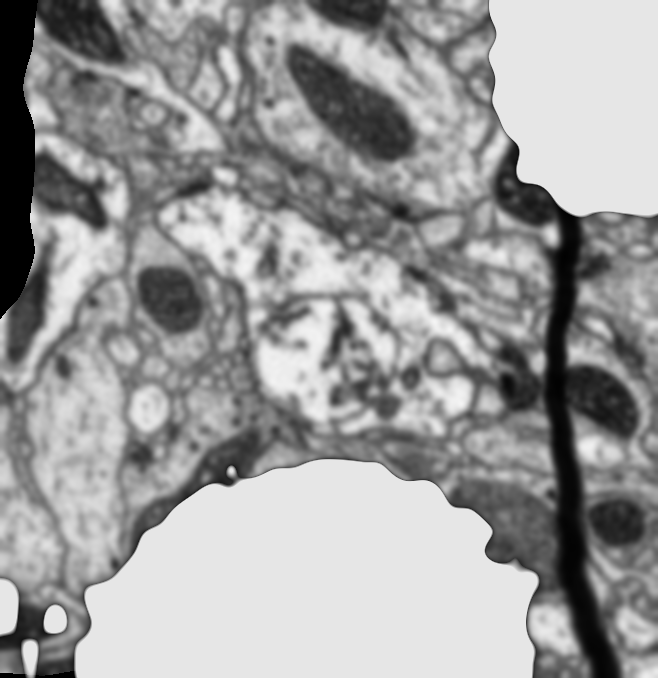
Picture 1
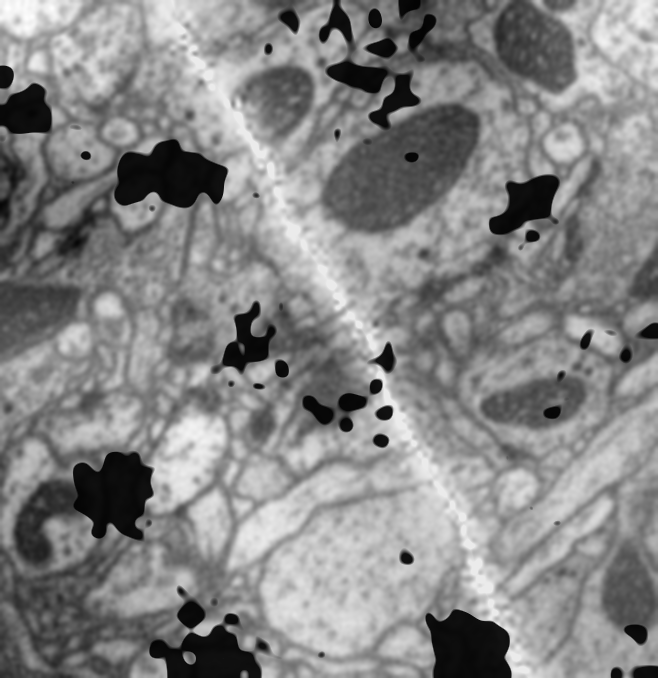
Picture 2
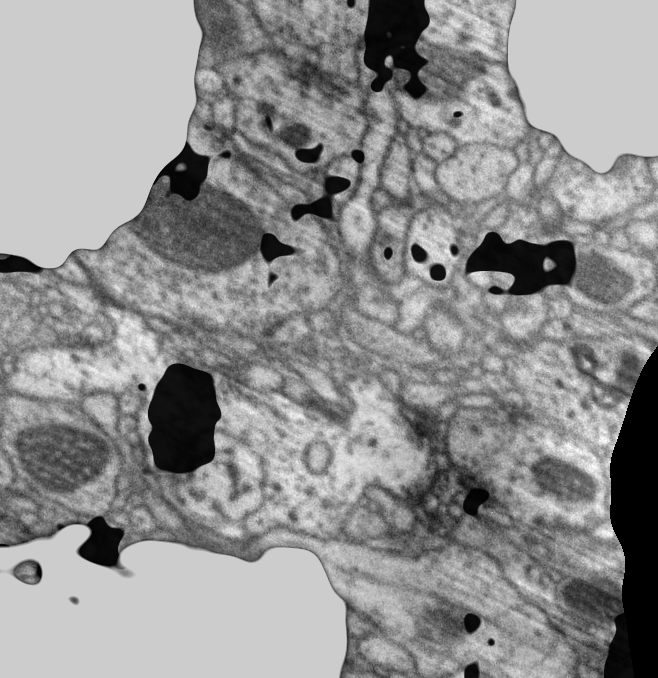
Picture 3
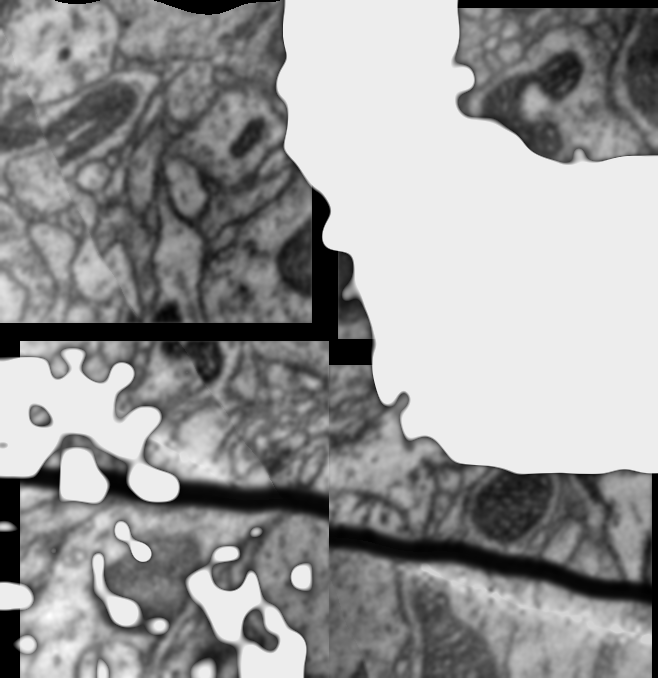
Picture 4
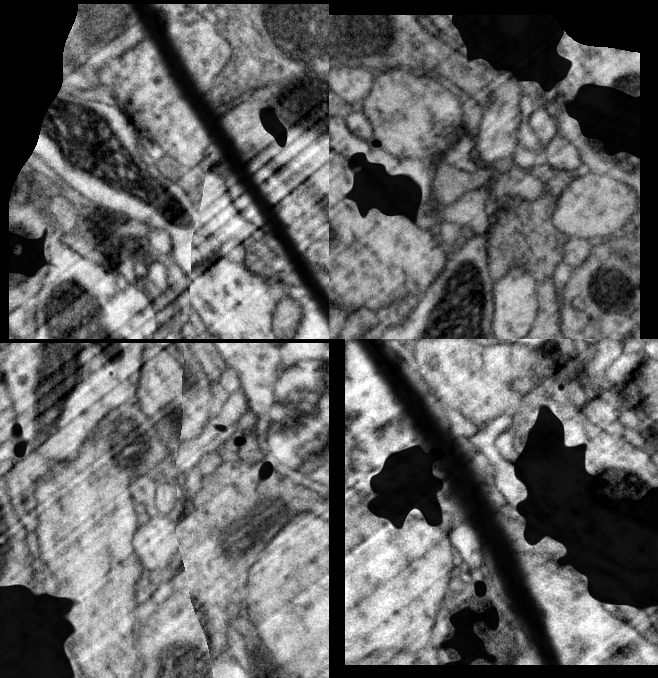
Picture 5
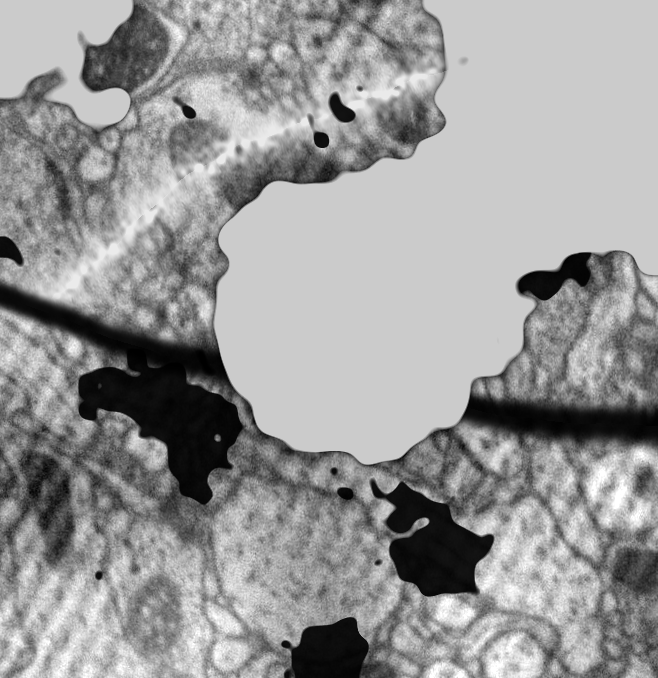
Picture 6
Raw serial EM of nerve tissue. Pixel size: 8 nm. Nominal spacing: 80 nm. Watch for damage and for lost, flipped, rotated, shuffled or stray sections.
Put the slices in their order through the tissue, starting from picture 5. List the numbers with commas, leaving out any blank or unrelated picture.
5, 1, 4, 3, 6, 2

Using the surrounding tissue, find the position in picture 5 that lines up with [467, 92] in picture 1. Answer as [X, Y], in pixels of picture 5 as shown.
[417, 233]

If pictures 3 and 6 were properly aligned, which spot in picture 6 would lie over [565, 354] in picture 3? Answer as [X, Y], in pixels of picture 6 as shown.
[638, 386]

